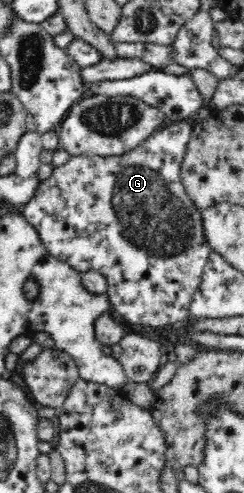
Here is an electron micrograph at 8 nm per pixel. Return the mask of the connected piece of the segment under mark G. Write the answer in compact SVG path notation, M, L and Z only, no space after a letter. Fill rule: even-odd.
M172 122L171 126L163 127L155 132L151 138L143 141L141 146L126 154L113 157L87 157L70 156L69 162L64 166L53 168L51 176L44 182L40 182L34 198L22 206L22 214L31 226L39 233L39 239L43 247L60 262L65 262L79 274L95 271L102 274L108 282L108 297L113 308L127 321L133 324L146 324L153 328L163 328L167 324L173 324L177 320L185 320L191 317L190 304L193 294L199 288L205 264L209 261L210 255L214 252L206 241L204 226L202 225L202 209L196 207L187 195L182 184L181 166L186 154L188 142L191 141L192 126L185 122Z

